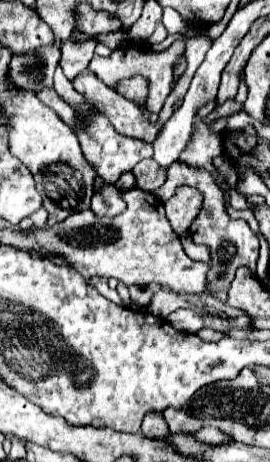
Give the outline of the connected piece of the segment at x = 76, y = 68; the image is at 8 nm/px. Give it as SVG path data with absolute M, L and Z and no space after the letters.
M72 40L64 42L60 64L64 68L64 76L70 82L74 82L74 78L78 78L88 68L94 48L96 48L96 42L84 42L84 44L76 44Z

